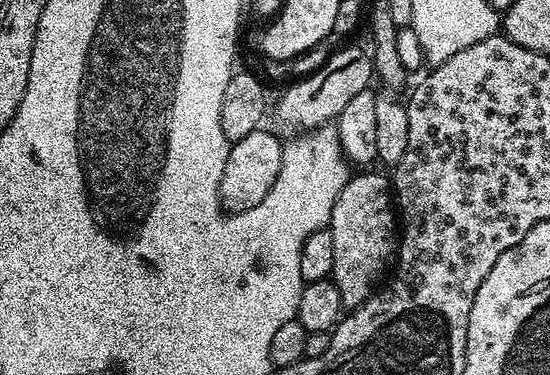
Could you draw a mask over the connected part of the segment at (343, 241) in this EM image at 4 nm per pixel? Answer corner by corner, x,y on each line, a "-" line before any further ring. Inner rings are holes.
362,170
359,174
351,175
350,181
340,190
336,198
336,206
332,206
330,215
329,229
332,234
333,261
330,276
334,285
340,290
342,307
346,310
353,310
370,296
375,295
379,287
378,279
386,272
386,267
391,267
392,261
396,256
396,201
392,195
392,184
374,170

